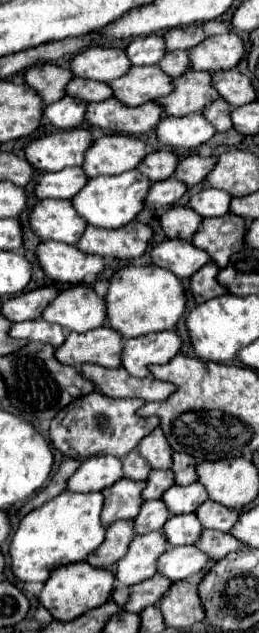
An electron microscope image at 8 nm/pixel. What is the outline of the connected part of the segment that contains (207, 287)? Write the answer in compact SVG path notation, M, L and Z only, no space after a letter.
M209 261L205 267L201 267L197 273L191 275L189 289L191 289L197 303L203 303L207 299L213 299L213 297L225 293L225 287L221 287L215 279L217 273L219 273L219 267Z

